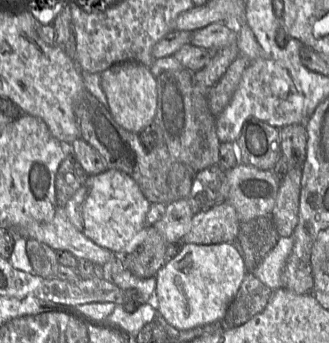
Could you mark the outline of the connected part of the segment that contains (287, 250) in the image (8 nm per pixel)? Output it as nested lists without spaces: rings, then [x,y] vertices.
[[[292,236],[280,237],[276,246],[253,270],[253,275],[272,290],[282,287],[281,274],[293,248]]]

